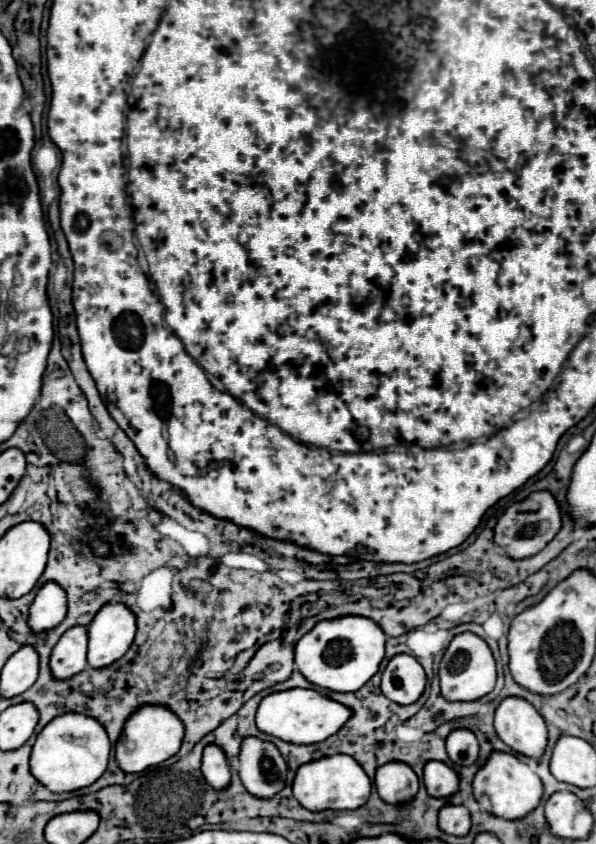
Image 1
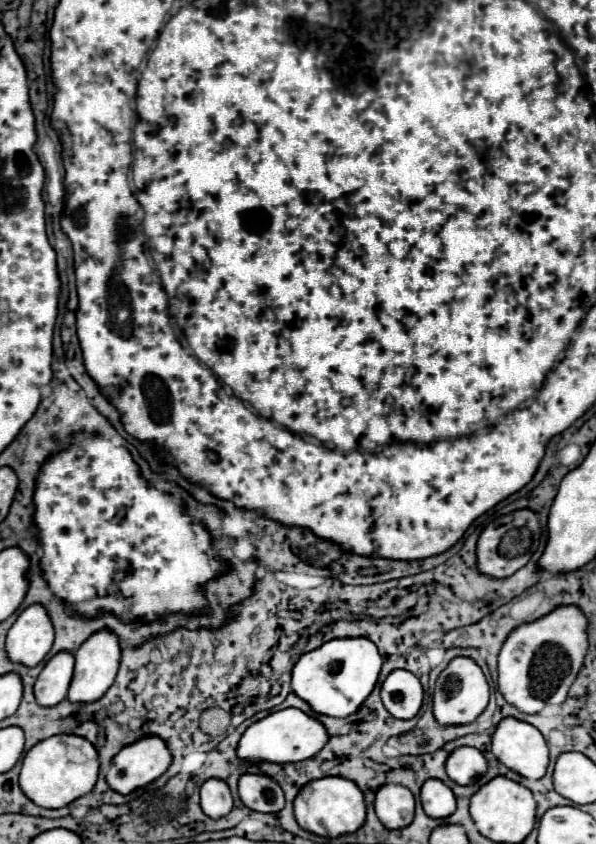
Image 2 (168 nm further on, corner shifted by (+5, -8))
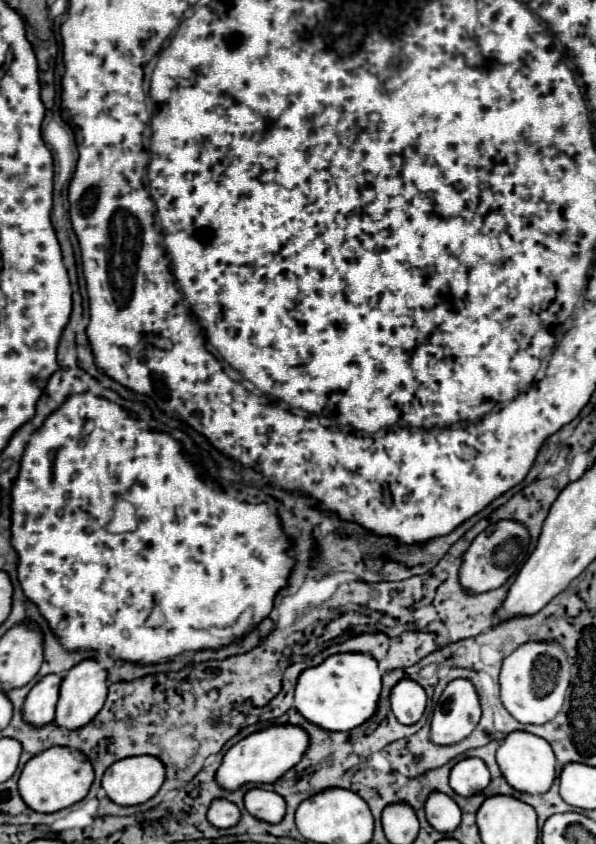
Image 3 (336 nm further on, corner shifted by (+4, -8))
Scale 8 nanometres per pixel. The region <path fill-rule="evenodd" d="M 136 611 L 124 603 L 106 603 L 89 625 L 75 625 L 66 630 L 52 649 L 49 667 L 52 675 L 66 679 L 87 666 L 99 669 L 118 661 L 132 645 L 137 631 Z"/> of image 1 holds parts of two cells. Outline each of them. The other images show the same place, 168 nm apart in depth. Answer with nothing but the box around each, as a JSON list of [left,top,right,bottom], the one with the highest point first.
[[87,603,137,669],[49,626,88,679]]

